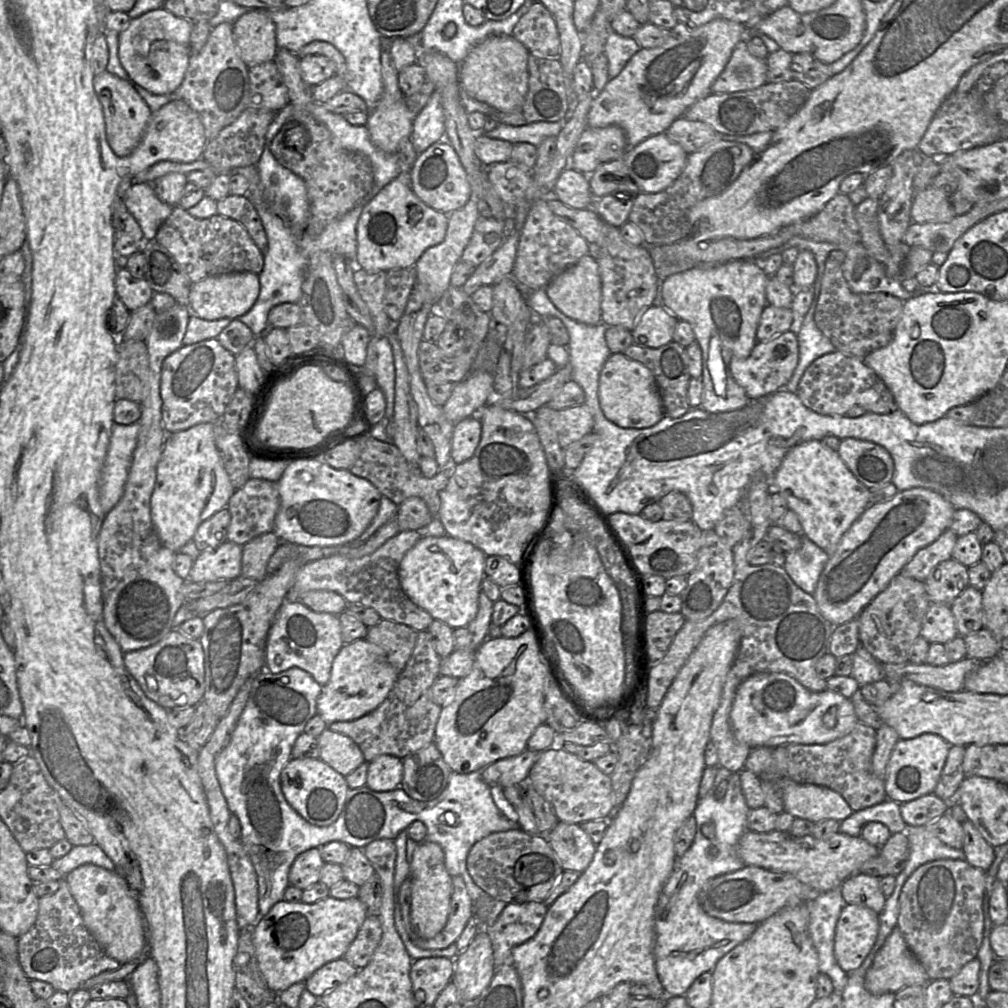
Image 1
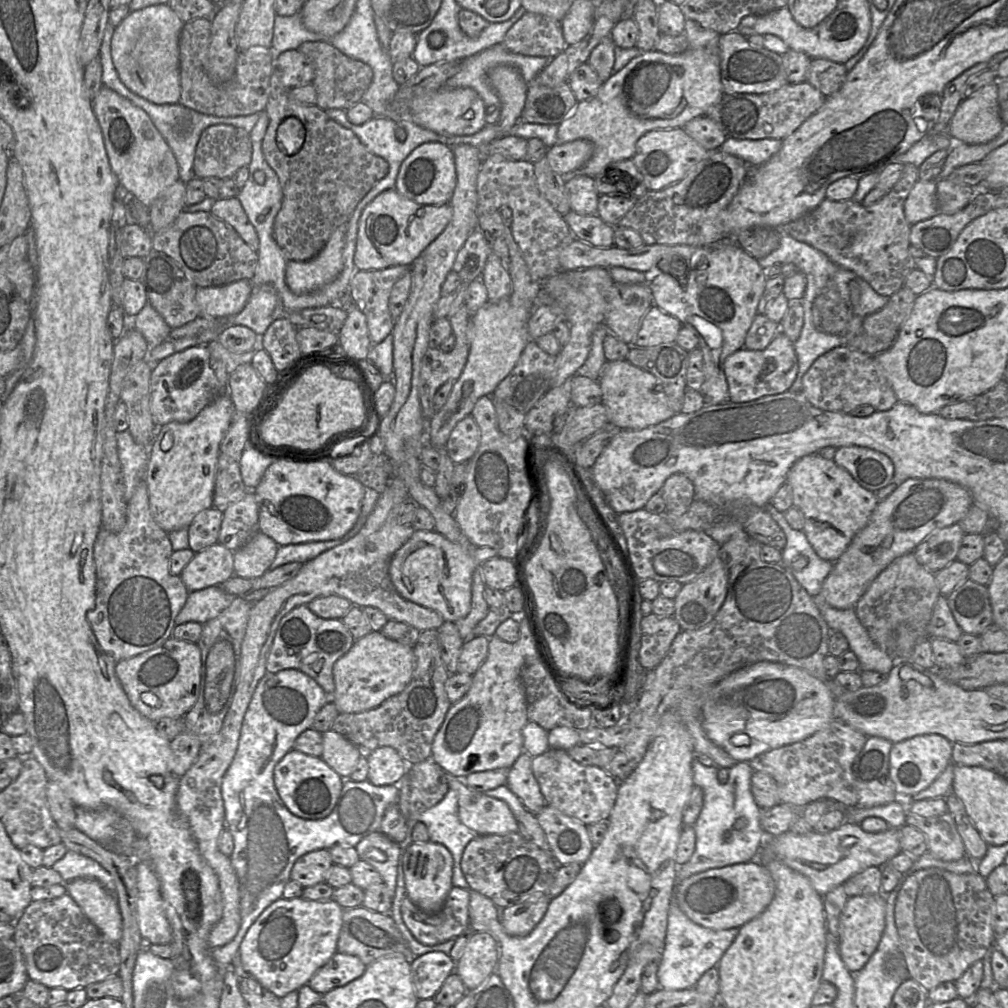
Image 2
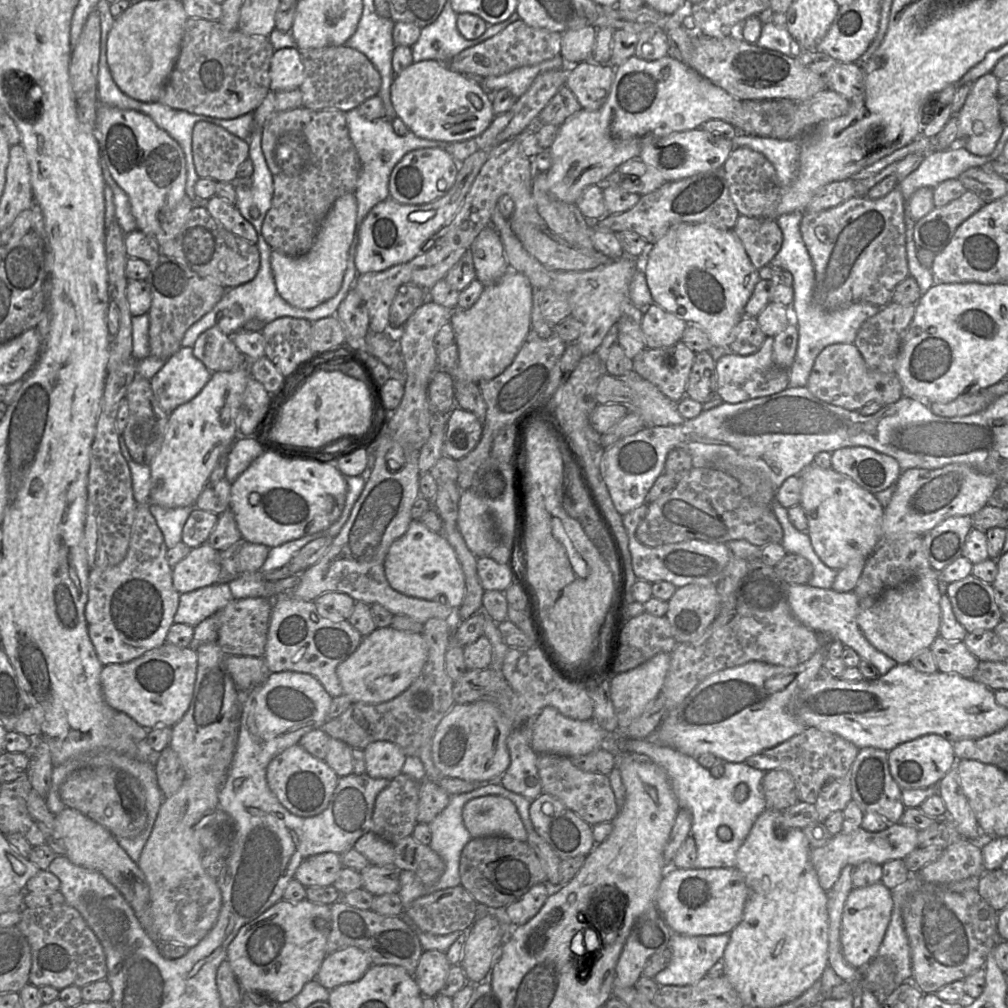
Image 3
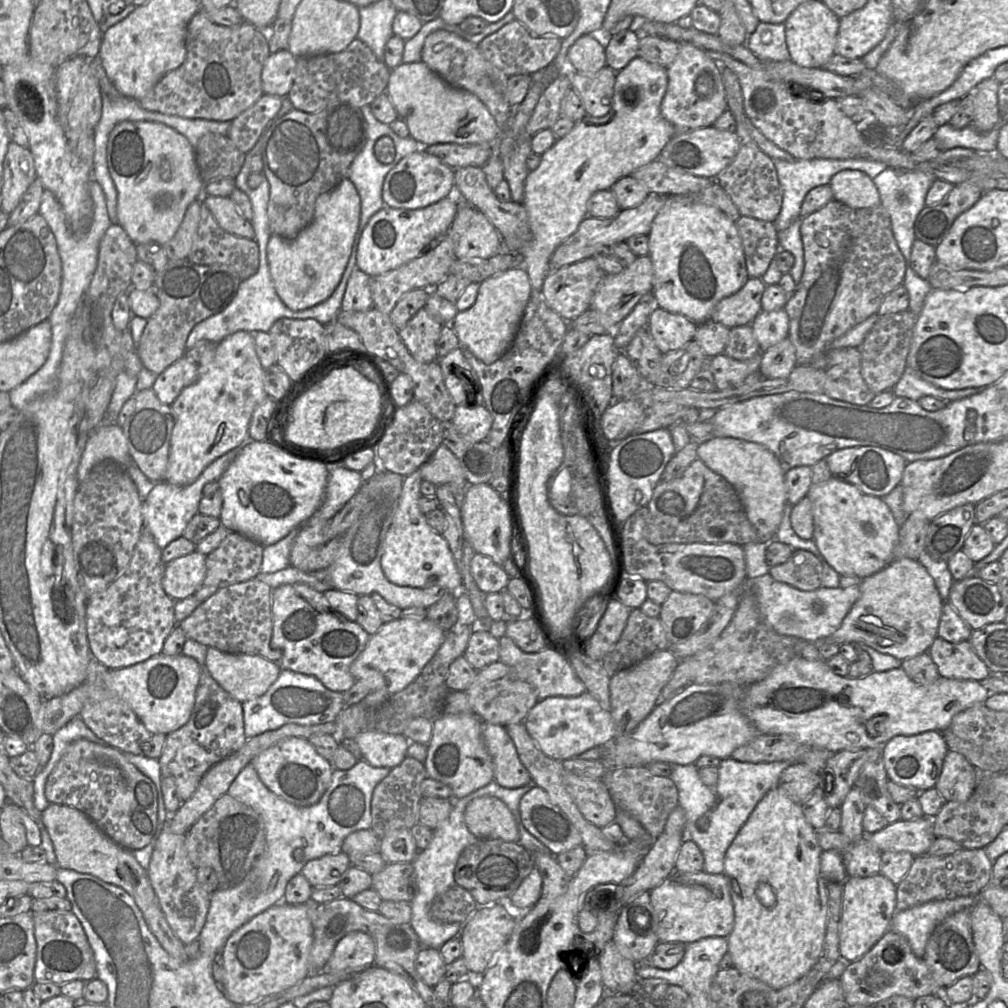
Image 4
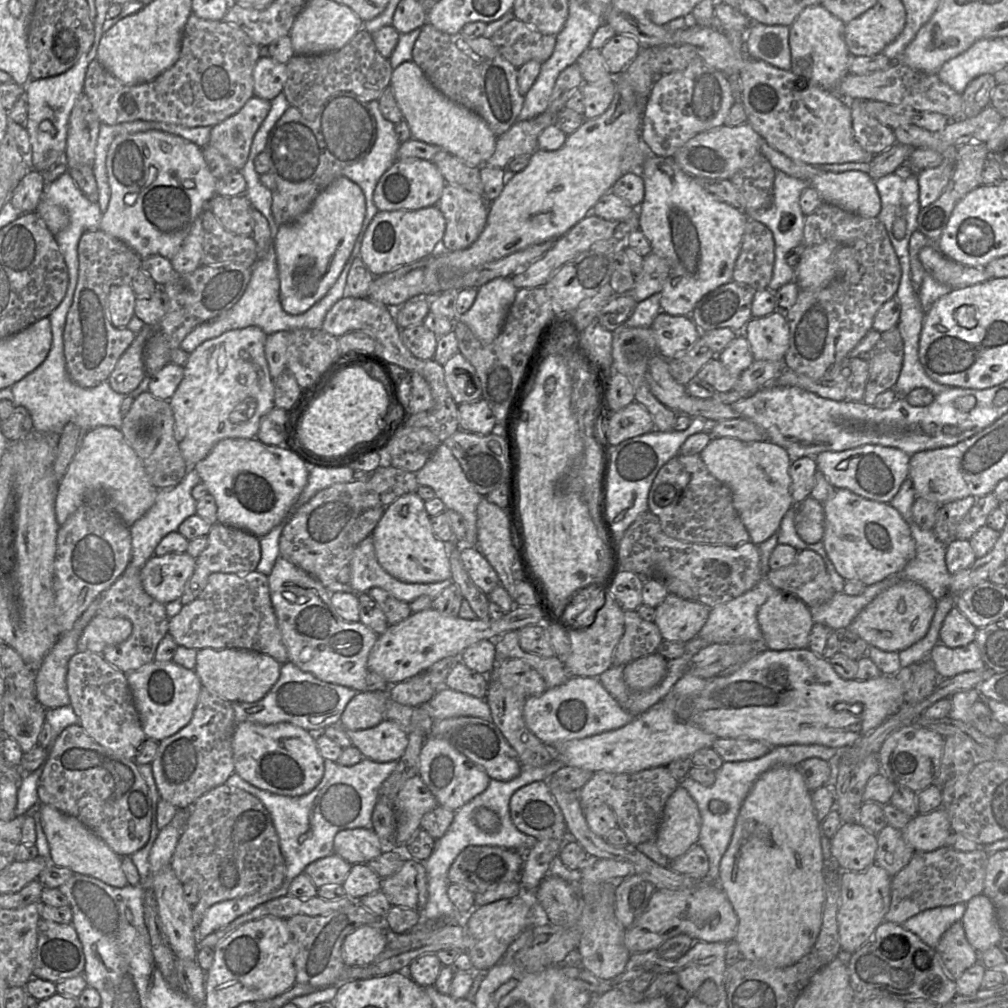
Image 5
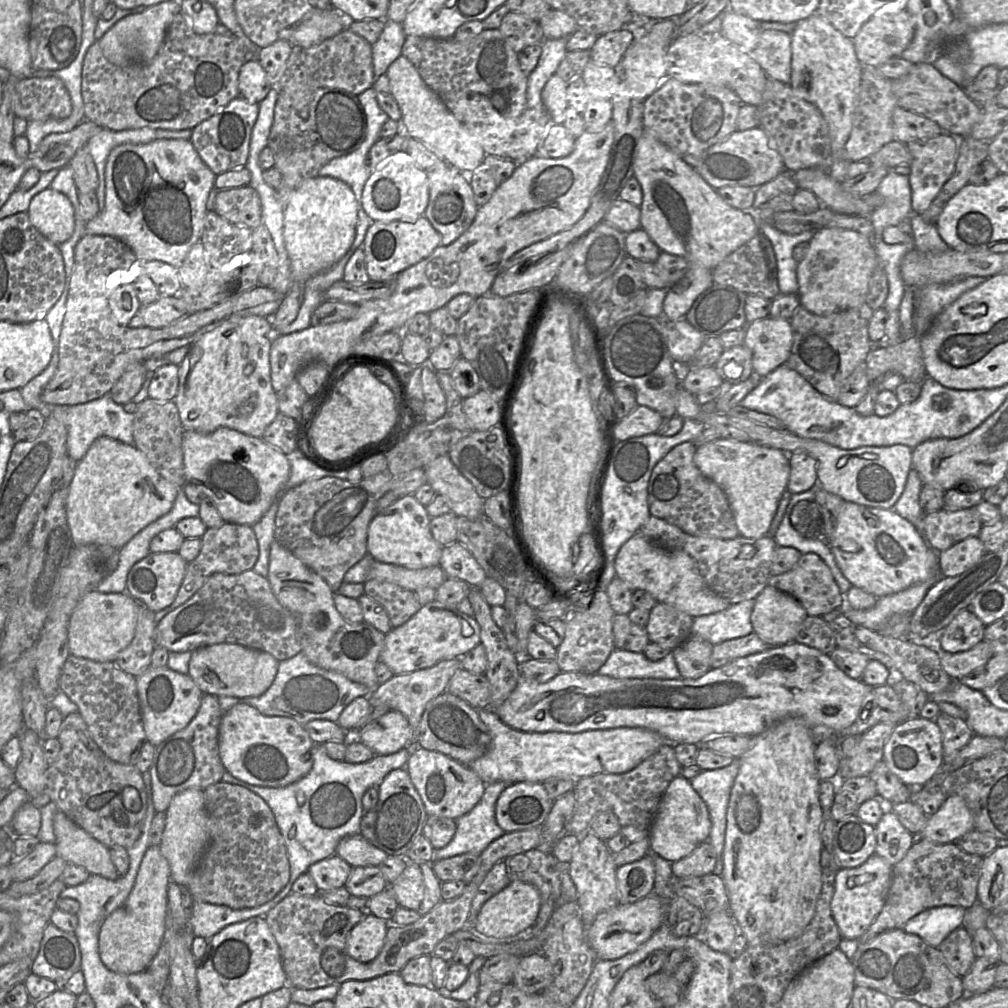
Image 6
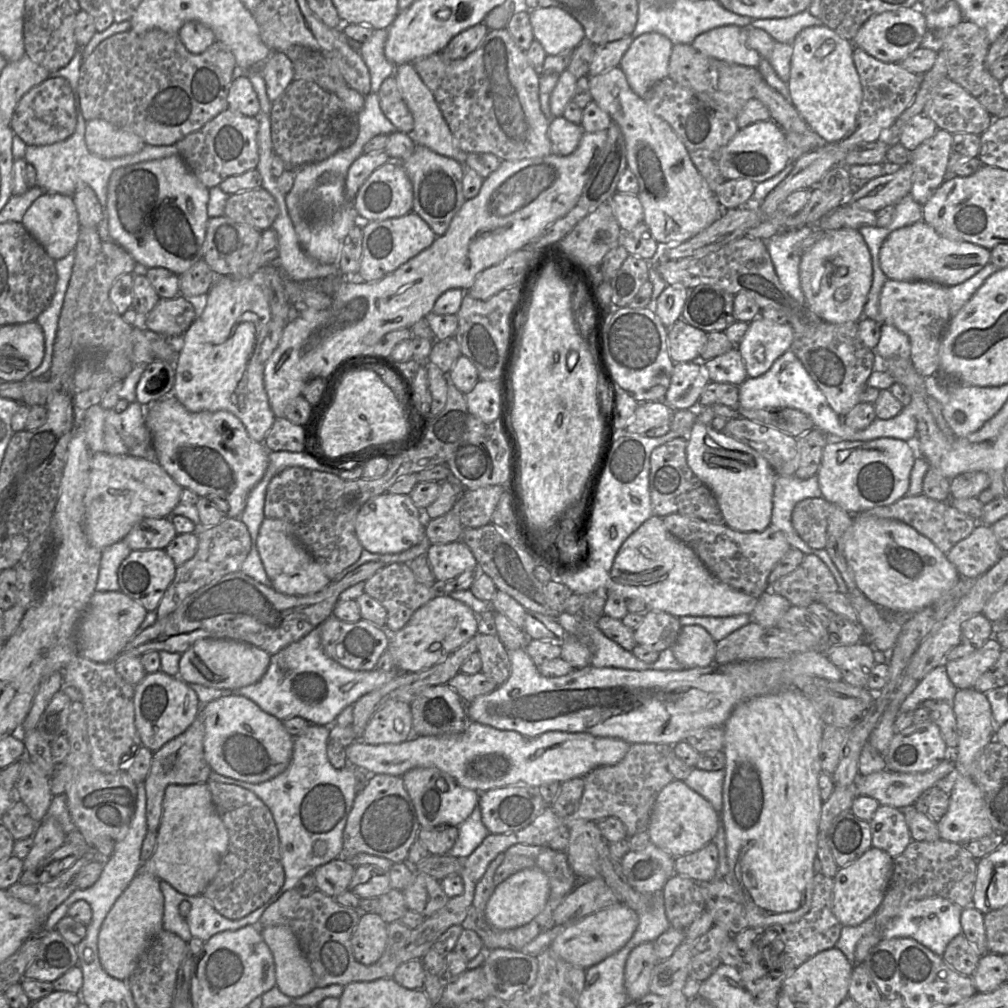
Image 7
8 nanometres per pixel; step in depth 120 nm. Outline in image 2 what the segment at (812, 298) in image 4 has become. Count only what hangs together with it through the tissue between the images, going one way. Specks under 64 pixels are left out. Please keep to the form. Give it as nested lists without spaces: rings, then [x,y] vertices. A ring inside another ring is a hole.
[[[907,163],[899,181],[878,202],[864,206],[854,200],[824,199],[814,210],[784,225],[795,239],[820,250],[842,268],[854,272],[878,294],[891,297],[915,269],[909,247],[911,225],[904,214],[905,201],[919,180],[919,167]]]

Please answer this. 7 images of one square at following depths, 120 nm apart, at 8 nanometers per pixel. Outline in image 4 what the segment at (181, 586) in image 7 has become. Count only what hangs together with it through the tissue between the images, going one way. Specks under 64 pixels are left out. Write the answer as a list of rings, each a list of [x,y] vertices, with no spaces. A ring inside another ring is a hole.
[[[229,531],[220,545],[206,555],[206,576],[194,596],[204,601],[222,588],[255,578],[260,573],[262,560],[263,545],[241,533]]]

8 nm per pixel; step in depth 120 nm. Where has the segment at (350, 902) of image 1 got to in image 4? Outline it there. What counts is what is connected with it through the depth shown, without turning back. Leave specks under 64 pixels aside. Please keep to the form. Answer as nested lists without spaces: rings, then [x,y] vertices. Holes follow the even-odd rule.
[[[280,902],[253,917],[227,940],[220,953],[225,969],[220,987],[238,1006],[282,992],[311,974],[309,953],[312,943],[313,926],[307,904]]]

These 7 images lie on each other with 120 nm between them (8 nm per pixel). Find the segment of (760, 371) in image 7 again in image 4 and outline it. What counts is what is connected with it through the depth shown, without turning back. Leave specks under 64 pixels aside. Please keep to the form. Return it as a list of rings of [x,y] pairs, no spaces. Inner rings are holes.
[[[784,308],[761,310],[750,324],[762,351],[787,338],[789,334],[789,317]]]

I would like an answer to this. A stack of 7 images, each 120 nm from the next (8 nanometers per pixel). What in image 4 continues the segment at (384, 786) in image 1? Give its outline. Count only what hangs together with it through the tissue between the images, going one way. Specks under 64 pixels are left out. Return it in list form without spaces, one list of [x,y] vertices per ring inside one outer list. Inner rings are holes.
[[[366,731],[354,738],[361,751],[361,758],[374,767],[392,769],[407,756],[410,740],[403,734]]]

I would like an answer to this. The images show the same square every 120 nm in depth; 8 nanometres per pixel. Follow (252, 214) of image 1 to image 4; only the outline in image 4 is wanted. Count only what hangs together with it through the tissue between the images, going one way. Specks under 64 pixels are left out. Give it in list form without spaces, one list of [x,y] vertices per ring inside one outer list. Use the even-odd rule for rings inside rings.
[[[205,196],[202,203],[223,230],[239,237],[255,239],[251,222],[240,213],[230,197]]]

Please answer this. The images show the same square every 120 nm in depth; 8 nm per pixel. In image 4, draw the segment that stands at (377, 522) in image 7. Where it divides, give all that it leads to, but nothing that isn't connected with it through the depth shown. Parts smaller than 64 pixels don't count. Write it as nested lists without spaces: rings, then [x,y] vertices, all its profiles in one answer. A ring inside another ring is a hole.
[[[420,470],[404,478],[392,523],[385,535],[381,567],[386,578],[399,586],[414,588],[442,587],[457,594],[462,589],[462,576],[453,558],[448,542],[427,523],[425,514],[419,508]]]

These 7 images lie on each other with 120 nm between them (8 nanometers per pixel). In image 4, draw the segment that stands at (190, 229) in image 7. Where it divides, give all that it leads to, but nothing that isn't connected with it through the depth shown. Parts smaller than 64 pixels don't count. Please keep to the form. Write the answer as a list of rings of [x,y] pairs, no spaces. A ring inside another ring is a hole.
[[[123,121],[117,124],[111,131],[108,144],[107,144],[107,165],[114,182],[115,188],[117,190],[117,224],[120,225],[129,238],[135,244],[145,244],[149,242],[156,242],[160,245],[167,243],[177,232],[183,218],[187,207],[194,201],[200,198],[200,193],[203,197],[208,196],[204,193],[205,182],[200,176],[196,159],[195,159],[195,149],[190,144],[188,139],[182,134],[177,132],[171,127],[157,122],[149,121]]]

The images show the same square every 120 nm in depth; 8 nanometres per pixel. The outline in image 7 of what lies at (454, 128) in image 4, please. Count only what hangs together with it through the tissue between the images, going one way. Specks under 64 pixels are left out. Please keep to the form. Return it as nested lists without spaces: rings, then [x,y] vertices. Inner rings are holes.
[[[413,63],[398,65],[395,77],[399,92],[414,119],[414,128],[408,134],[417,144],[424,145],[434,152],[465,163],[468,153],[460,149],[430,89],[422,81]]]

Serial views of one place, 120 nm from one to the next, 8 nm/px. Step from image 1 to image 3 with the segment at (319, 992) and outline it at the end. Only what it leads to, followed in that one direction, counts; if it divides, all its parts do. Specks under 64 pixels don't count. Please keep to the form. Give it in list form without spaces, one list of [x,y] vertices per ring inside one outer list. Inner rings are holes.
[[[350,946],[327,954],[315,979],[331,991],[340,985],[358,981],[370,966],[369,956],[361,949]]]

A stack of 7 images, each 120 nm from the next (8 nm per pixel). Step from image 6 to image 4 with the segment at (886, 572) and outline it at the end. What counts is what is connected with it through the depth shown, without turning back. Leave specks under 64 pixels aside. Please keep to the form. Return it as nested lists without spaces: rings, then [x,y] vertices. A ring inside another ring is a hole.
[[[834,476],[825,482],[812,484],[806,496],[812,503],[813,540],[827,563],[840,576],[863,579],[893,561],[893,549],[898,540],[900,526],[882,498],[865,494],[855,485]]]

